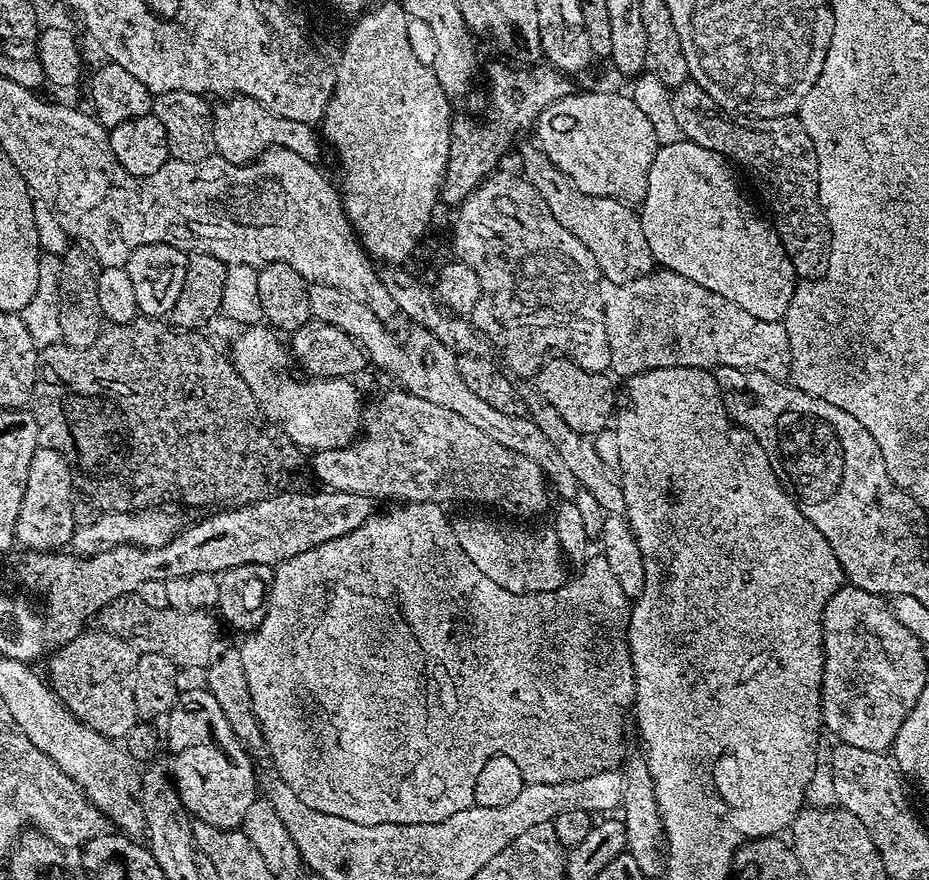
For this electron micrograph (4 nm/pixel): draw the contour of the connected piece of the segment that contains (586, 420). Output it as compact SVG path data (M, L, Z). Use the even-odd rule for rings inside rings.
M567 358L545 360L534 377L541 398L560 415L557 417L563 424L570 426L570 430L578 430L578 434L593 438L613 423L618 408L615 382L608 372L591 372Z

